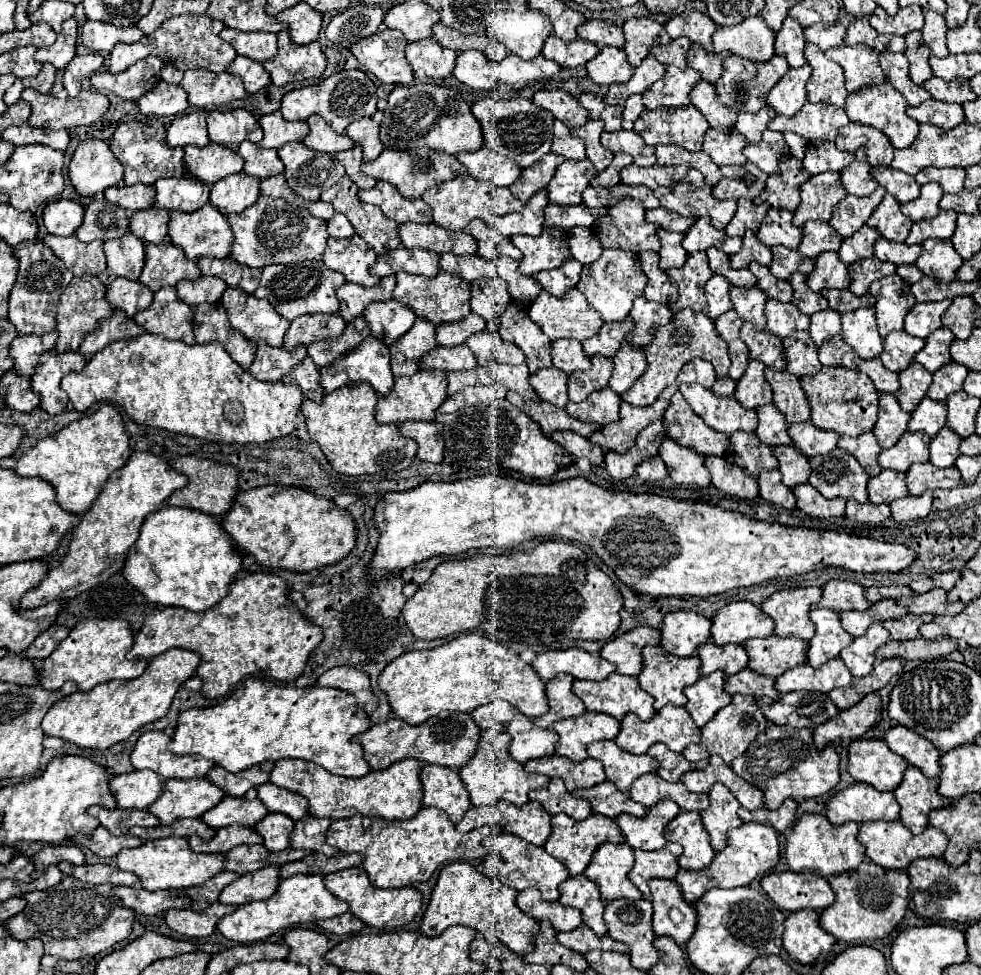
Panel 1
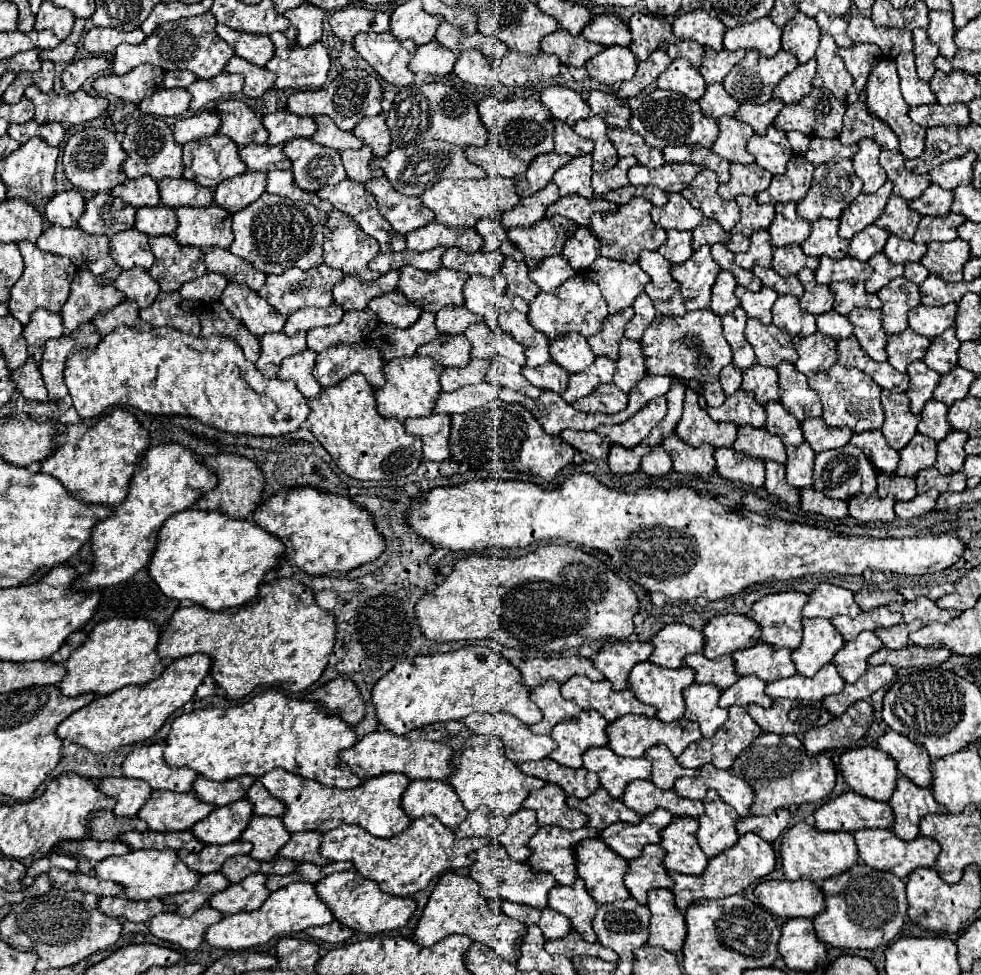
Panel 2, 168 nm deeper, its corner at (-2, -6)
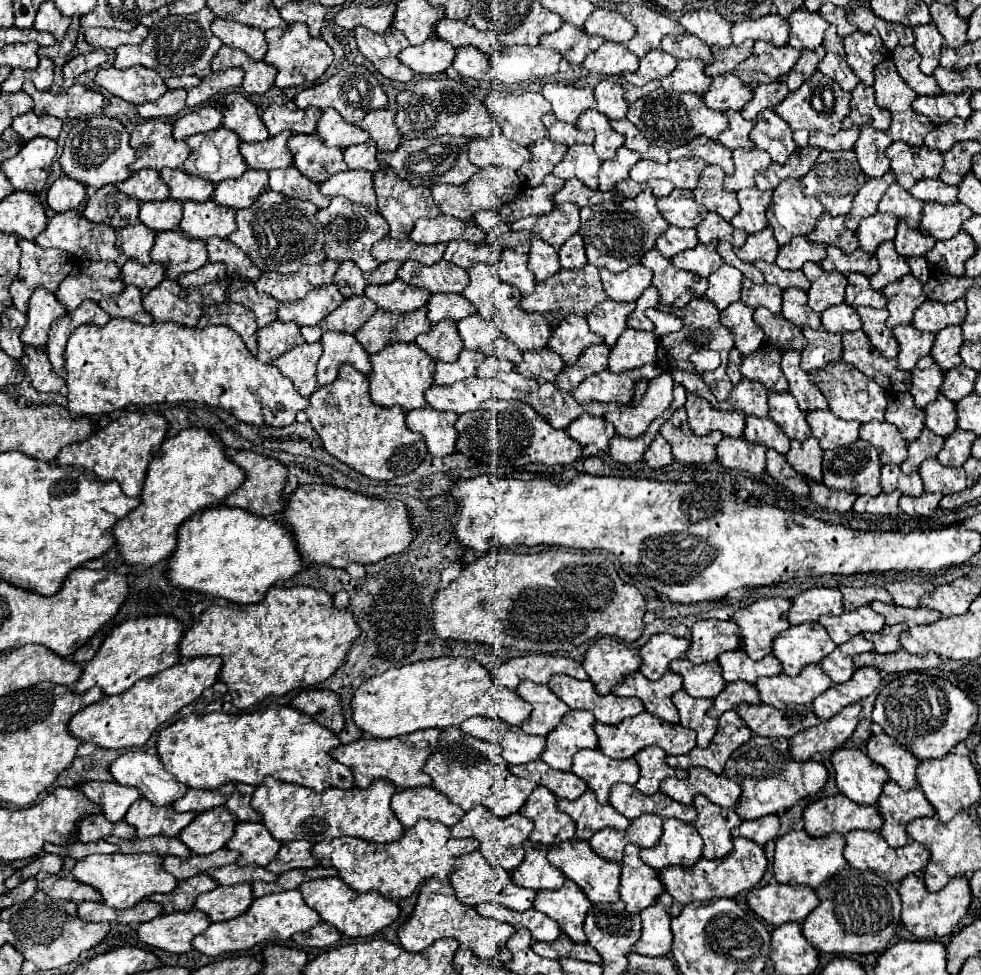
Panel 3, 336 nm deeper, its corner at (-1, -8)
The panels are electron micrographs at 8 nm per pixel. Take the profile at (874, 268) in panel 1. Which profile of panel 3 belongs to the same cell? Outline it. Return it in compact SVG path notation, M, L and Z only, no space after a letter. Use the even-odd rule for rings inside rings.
M882 242L882 246L876 250L876 258L880 262L880 270L878 274L874 274L874 278L870 278L870 284L874 290L882 290L886 284L896 282L902 276L910 274L910 266L906 258L898 256L892 242Z

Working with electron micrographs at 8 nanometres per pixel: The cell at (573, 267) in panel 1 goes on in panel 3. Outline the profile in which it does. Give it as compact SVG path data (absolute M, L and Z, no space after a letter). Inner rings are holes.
M532 234L532 248L530 248L528 258L530 258L528 268L532 270L536 282L544 282L548 276L552 276L560 270L556 248L542 242L536 234Z

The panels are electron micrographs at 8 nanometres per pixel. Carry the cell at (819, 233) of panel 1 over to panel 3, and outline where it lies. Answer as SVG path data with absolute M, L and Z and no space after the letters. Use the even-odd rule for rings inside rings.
M822 214L814 232L810 236L806 236L810 242L818 242L818 244L826 244L826 246L836 246L842 252L850 254L858 248L858 238L854 236L854 232L846 230L844 226L846 216L834 216L830 218L830 214Z

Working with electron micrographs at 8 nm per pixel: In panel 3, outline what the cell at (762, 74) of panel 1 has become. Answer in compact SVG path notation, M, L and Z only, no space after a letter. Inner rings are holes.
M756 42L752 56L736 66L734 76L738 76L746 88L756 90L760 84L780 82L782 76L792 70L798 58L800 52L792 46L776 48L768 42Z

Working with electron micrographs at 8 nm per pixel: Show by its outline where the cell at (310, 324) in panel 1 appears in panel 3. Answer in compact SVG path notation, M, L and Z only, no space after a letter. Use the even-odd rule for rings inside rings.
M334 284L324 286L322 290L314 290L308 294L304 302L280 304L278 320L280 322L296 322L298 326L314 326L326 318L326 314L334 312L342 304L342 294Z

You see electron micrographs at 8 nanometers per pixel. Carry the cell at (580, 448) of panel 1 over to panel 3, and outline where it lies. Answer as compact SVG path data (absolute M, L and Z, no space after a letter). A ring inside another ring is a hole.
M584 414L582 418L576 418L566 432L570 434L570 438L574 438L578 444L588 446L594 444L598 446L602 452L608 450L610 440L614 438L614 426L610 426L610 422L606 422L604 418L594 418L590 414Z

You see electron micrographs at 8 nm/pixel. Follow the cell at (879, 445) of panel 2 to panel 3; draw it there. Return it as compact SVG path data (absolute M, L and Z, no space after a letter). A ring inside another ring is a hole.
M870 422L860 426L860 438L880 452L882 464L902 464L908 458L906 442L888 422Z

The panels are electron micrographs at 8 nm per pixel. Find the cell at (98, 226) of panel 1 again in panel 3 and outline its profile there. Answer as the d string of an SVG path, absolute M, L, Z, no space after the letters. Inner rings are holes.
M102 186L96 190L84 206L84 218L90 222L108 224L112 228L122 228L130 222L130 226L138 224L138 200L122 194L116 186Z

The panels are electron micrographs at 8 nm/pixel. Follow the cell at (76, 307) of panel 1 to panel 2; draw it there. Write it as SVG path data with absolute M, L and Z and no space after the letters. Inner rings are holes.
M87 268L77 270L71 280L71 292L61 308L65 334L71 334L83 322L91 322L99 310L109 310L123 300L123 294L107 276L95 276Z

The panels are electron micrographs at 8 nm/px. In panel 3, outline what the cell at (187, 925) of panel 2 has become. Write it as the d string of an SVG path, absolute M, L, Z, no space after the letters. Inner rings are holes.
M198 910L160 914L150 922L142 922L138 938L154 948L162 948L174 954L186 954L192 950L192 940L210 926L210 916Z

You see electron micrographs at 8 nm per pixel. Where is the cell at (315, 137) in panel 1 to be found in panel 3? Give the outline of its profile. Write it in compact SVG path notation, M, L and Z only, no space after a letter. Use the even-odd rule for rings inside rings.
M326 108L322 112L316 134L326 146L336 146L342 150L346 150L352 144L362 144L370 138L362 128L344 122L342 116L334 108Z

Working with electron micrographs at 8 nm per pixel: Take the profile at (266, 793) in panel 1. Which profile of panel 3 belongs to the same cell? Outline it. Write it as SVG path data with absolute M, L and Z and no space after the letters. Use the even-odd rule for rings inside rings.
M236 784L236 790L230 794L228 802L226 802L226 808L230 812L234 812L242 822L262 822L262 816L252 810L250 806L250 800L252 800L252 794L254 794L254 786L250 784Z

